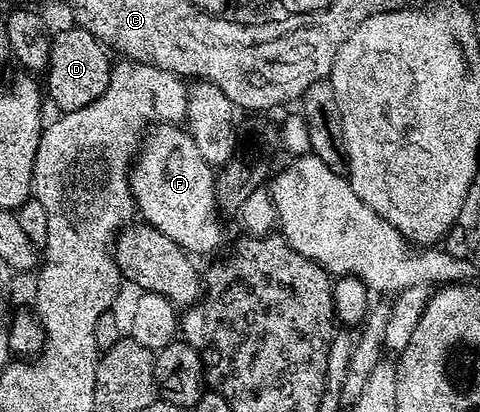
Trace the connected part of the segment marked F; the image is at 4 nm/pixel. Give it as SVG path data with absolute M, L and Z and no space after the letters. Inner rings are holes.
M158 123L153 131L135 156L128 176L139 218L193 256L208 255L218 250L224 239L217 214L214 167L202 157L183 126Z

